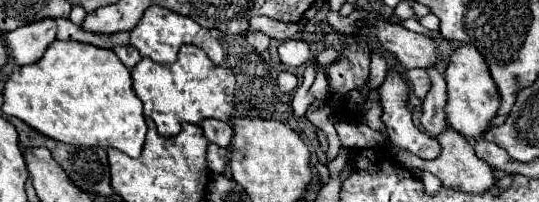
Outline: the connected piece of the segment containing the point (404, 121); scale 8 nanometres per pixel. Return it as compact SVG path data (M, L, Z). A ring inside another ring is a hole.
M388 71L380 85L382 121L390 135L390 147L402 147L422 159L436 159L440 155L440 143L416 129L408 111L408 81L398 71Z

